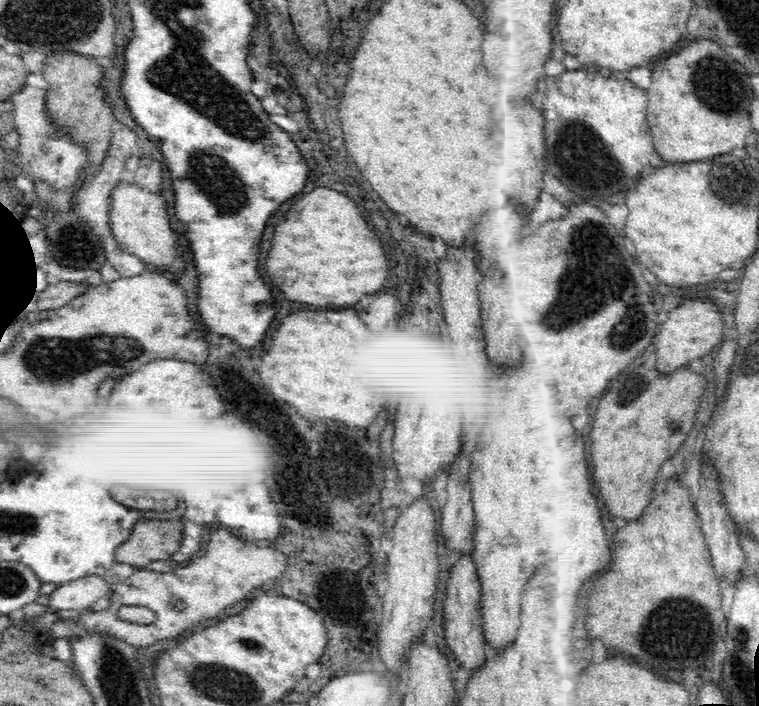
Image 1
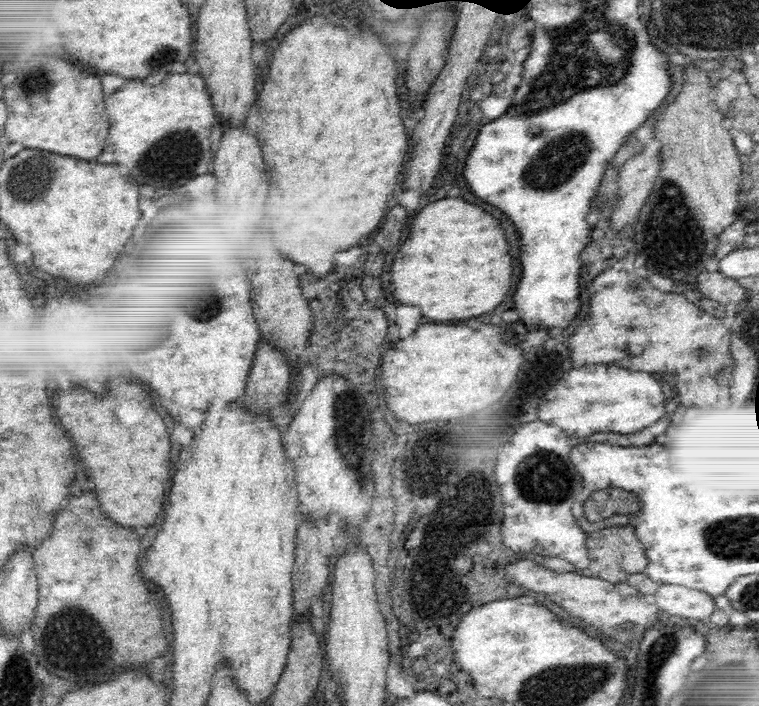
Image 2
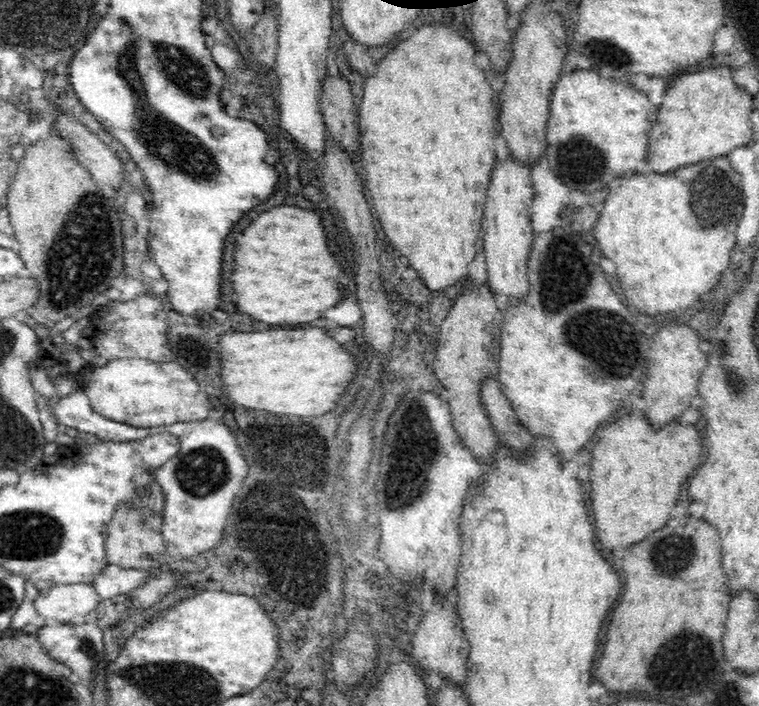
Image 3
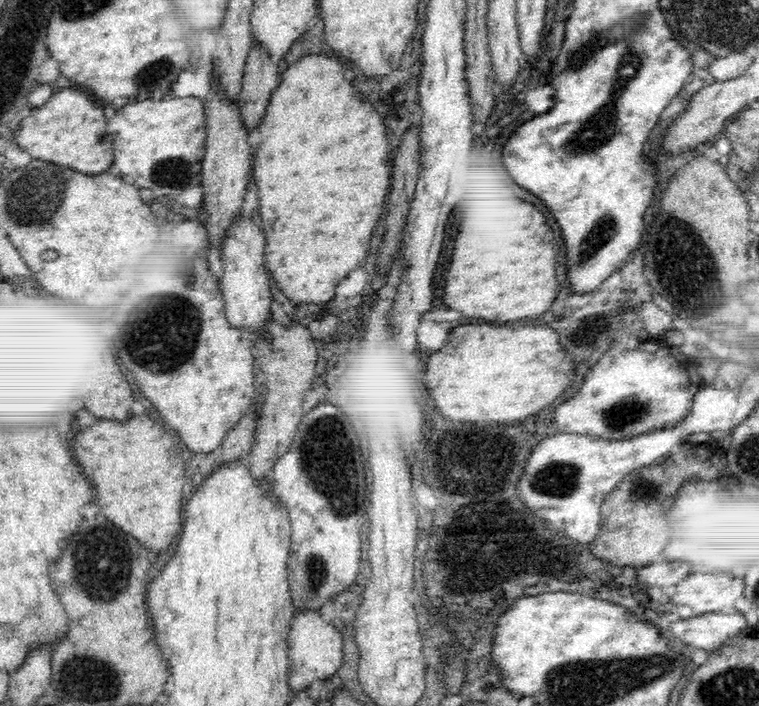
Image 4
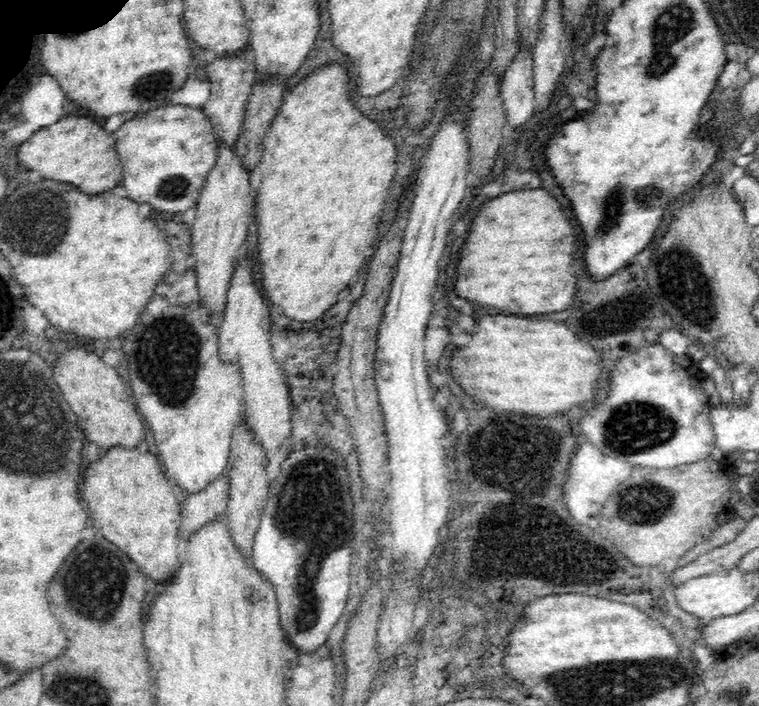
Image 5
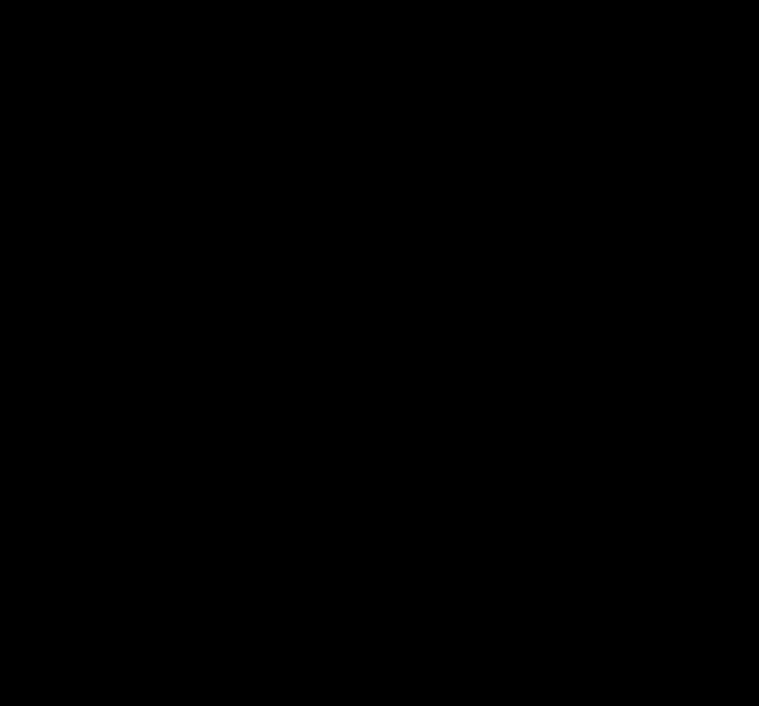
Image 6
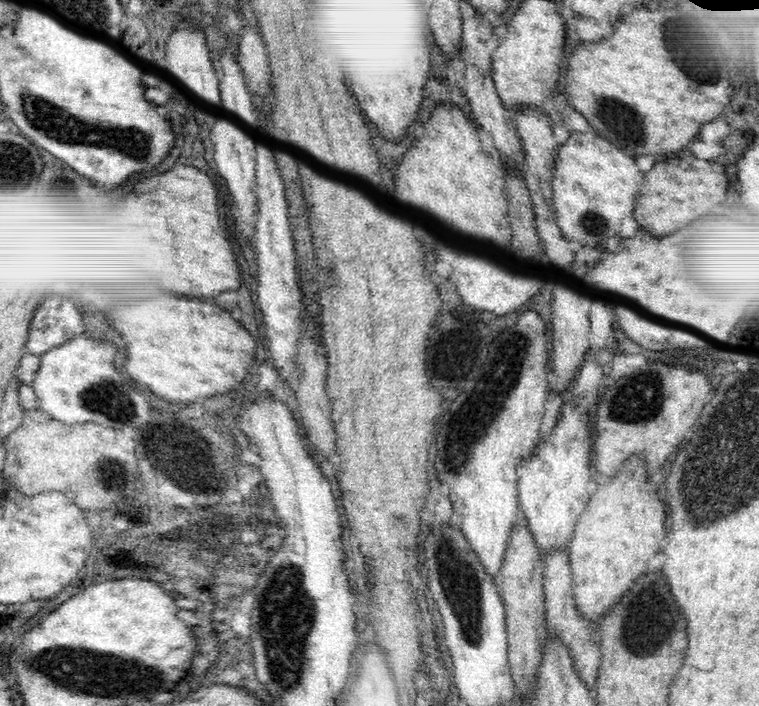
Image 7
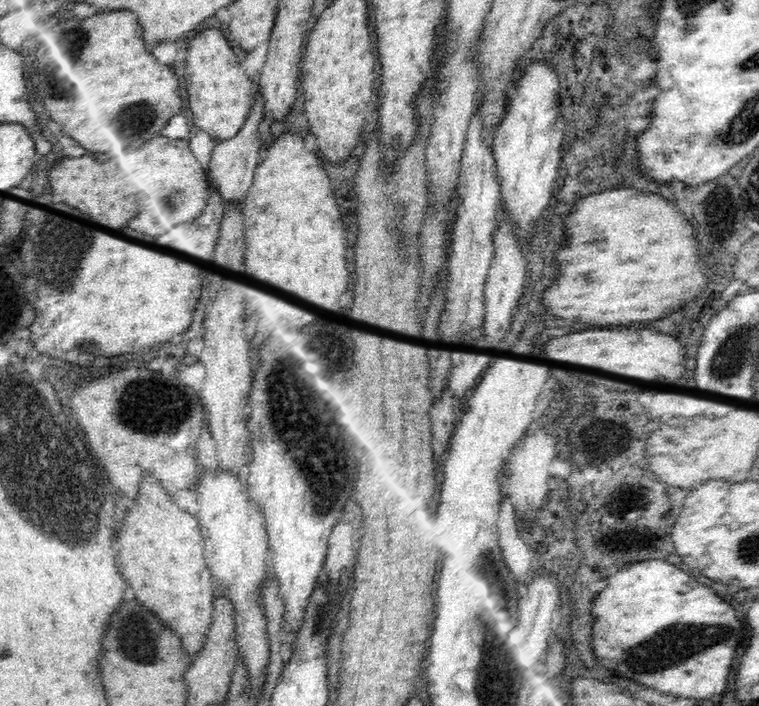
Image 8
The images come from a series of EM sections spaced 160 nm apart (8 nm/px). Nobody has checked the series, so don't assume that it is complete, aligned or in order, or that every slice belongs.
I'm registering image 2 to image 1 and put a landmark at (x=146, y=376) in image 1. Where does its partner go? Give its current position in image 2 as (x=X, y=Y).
(x=611, y=381)

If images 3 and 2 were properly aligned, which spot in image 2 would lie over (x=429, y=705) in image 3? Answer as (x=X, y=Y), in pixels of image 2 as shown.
(x=328, y=688)

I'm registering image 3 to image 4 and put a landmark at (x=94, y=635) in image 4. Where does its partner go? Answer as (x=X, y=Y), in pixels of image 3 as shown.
(x=675, y=637)

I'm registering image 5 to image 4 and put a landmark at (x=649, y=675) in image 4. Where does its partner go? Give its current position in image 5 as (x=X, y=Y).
(x=644, y=682)

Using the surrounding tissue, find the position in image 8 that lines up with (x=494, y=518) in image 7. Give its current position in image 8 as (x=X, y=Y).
(x=291, y=518)

